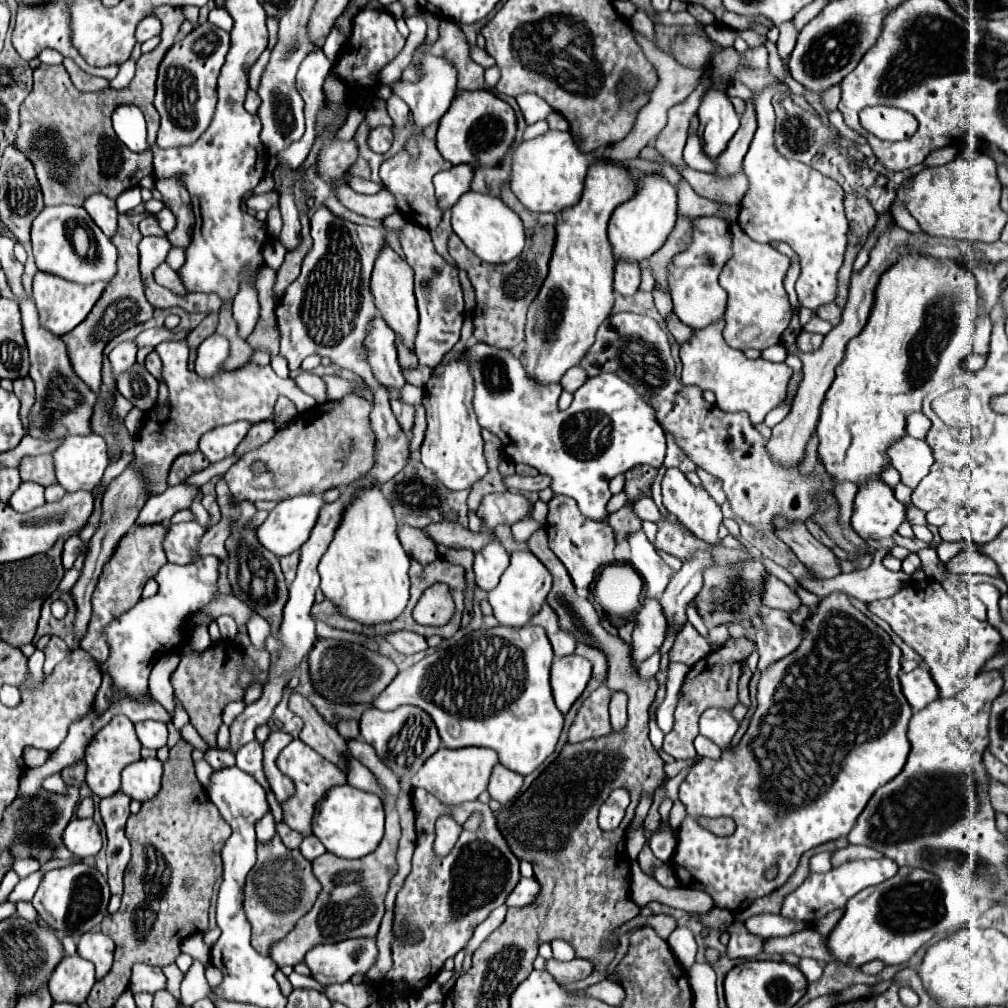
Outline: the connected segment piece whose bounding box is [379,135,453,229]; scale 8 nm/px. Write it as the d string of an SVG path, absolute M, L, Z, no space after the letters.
M417 135L415 141L419 145L419 155L411 157L405 149L401 149L395 157L381 163L379 177L385 185L385 189L391 191L391 195L397 199L397 209L405 217L405 221L409 221L413 225L419 225L423 229L435 229L439 225L441 217L443 217L443 211L439 209L431 179L433 179L435 173L451 169L453 165L439 155L439 151L435 147L435 141L427 141L425 135Z

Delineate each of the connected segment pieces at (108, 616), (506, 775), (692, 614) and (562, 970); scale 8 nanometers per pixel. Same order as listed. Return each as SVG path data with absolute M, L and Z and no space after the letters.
M167 523L159 525L133 525L117 543L111 559L105 563L103 573L97 581L97 587L93 591L93 615L89 621L89 631L83 639L83 651L87 651L93 659L105 661L109 655L109 647L105 645L105 637L101 637L101 629L121 613L129 611L139 599L145 583L157 575L161 565L167 563L165 551L163 551L163 539L167 535Z
M495 765L487 791L489 791L491 799L499 801L501 805L506 805L516 798L521 785L523 785L521 775L505 769L503 765Z
M688 605L686 609L686 615L687 615L687 621L690 622L697 629L697 631L703 637L705 637L705 639L708 640L708 629L706 628L703 621L697 614L696 609Z
M549 959L547 971L553 975L553 979L559 985L569 985L569 983L575 983L575 981L589 977L591 971L593 971L593 965L587 963L587 961L581 961L581 959L573 959L573 961L567 961L567 963L561 963L557 959Z

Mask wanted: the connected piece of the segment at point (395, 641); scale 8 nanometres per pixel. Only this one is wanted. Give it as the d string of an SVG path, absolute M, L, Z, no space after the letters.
M393 631L393 633L385 635L385 639L403 655L411 655L411 653L427 649L425 637L421 637L413 631Z

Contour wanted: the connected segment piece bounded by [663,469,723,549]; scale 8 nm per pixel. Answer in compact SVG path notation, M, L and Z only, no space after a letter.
M667 469L665 477L663 477L663 505L665 509L675 515L695 537L699 537L701 541L705 541L709 547L719 547L719 537L717 537L717 529L723 521L721 515L721 507L713 501L713 497L703 489L697 487L693 483L689 483L689 479L683 475L683 471L679 469Z

